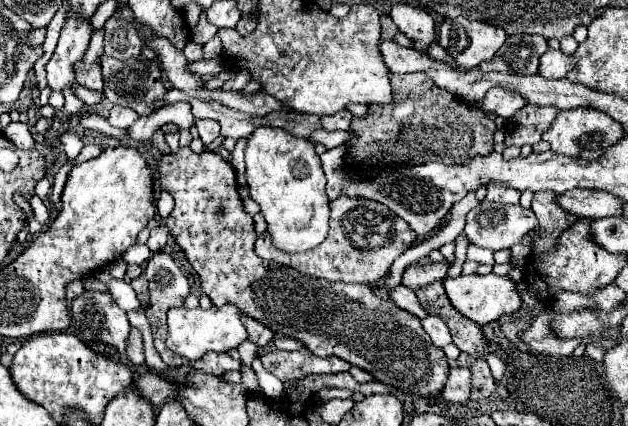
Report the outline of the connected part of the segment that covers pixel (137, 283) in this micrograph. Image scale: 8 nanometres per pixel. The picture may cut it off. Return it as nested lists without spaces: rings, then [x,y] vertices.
[[[140,275],[140,277],[132,279],[130,285],[136,291],[136,295],[138,295],[140,303],[142,303],[142,309],[148,309],[150,301],[148,301],[148,279],[146,275]]]

